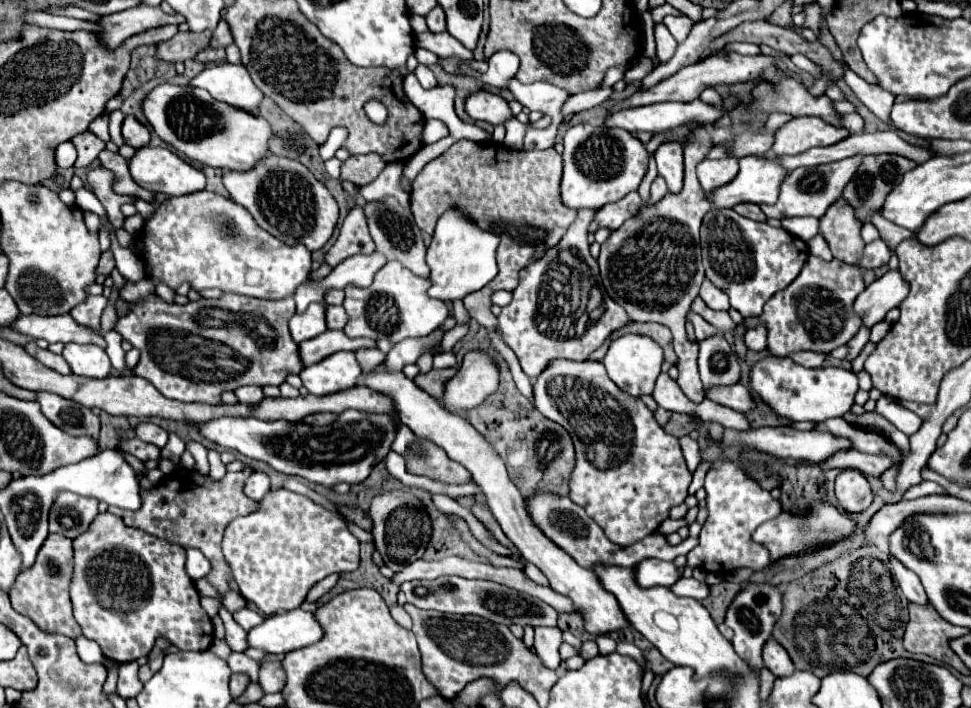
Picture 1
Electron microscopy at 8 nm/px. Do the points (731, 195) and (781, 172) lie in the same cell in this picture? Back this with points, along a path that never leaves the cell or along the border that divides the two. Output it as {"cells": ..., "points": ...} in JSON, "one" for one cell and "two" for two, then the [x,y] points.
{"cells":"one","points":[[748,181]]}

